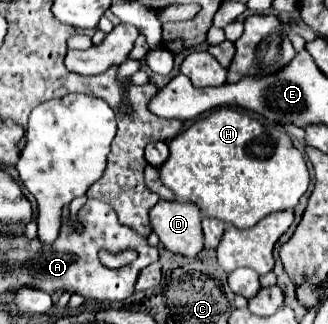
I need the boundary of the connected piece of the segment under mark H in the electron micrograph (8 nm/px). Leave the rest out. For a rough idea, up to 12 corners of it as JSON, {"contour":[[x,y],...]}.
{"contour":[[220,108],[146,146],[204,216],[252,228],[310,186],[284,132]]}

